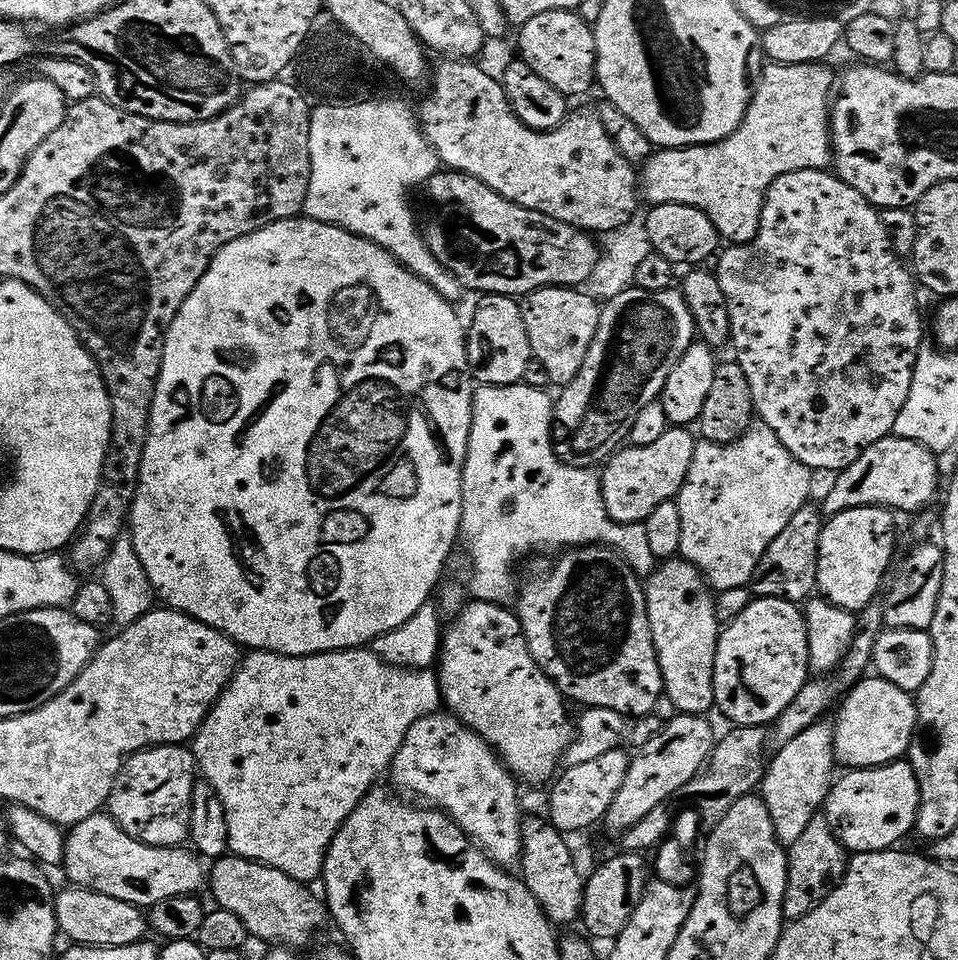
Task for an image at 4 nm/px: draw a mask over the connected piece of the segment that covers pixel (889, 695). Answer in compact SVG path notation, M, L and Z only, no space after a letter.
M864 678L851 689L848 704L852 709L844 716L844 721L836 728L836 758L841 765L849 769L883 768L885 764L903 761L909 755L914 741L917 739L916 728L920 724L917 697L911 692L894 686L894 682L886 682L879 678Z

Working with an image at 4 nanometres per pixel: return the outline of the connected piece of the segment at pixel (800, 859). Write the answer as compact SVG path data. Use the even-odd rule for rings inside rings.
M818 814L789 847L787 853L788 872L786 894L783 896L783 916L785 921L792 923L812 912L827 896L830 878L836 874L843 875L847 869L848 852L837 840L827 819Z

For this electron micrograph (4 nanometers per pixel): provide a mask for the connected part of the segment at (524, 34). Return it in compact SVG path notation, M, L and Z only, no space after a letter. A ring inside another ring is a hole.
M545 9L536 13L526 25L523 26L518 40L520 42L520 54L518 56L525 63L529 71L544 81L549 81L561 89L568 90L572 83L584 84L589 82L593 75L595 58L595 36L593 27L578 16L579 13L569 9Z

